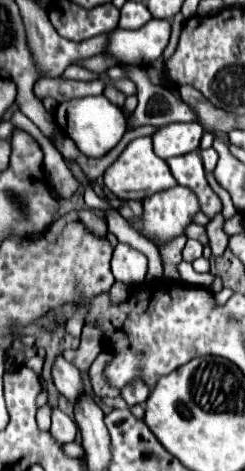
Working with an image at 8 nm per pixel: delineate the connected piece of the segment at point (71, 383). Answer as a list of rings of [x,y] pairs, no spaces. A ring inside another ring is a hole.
[[[58,356],[54,368],[52,368],[52,378],[62,396],[66,396],[72,404],[80,400],[82,394],[86,394],[86,386],[82,382],[82,374],[78,368],[74,368],[70,362],[66,362],[62,356]]]

